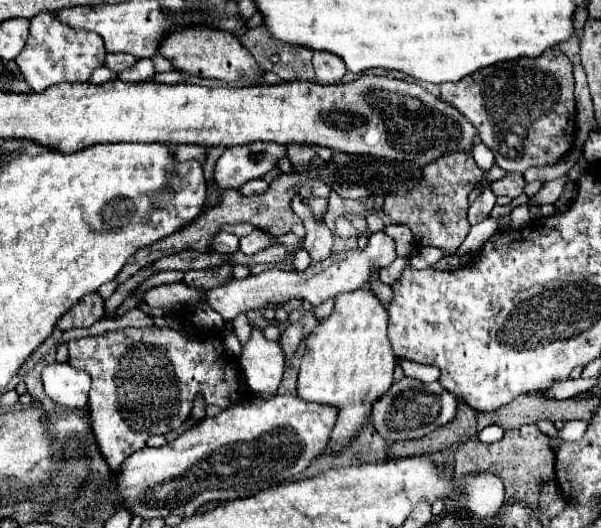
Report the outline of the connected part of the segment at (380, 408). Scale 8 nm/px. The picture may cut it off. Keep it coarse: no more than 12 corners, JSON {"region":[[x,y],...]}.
{"region":[[402,378],[368,424],[390,442],[452,422],[458,398],[440,382]]}

